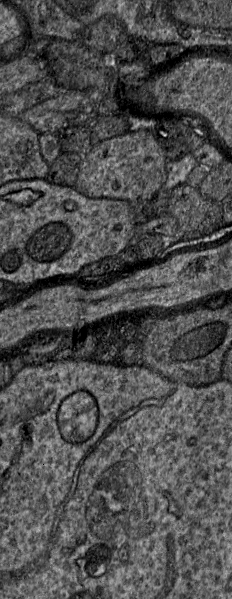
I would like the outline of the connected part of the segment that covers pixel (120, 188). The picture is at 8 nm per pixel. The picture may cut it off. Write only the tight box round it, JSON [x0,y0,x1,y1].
[74,130,168,204]

